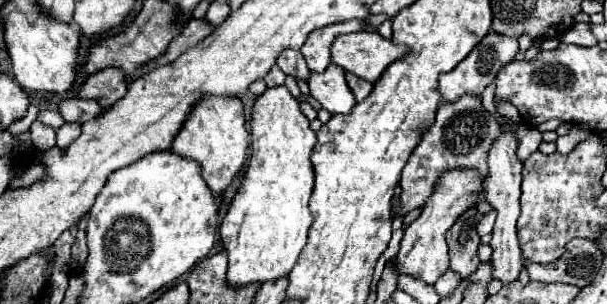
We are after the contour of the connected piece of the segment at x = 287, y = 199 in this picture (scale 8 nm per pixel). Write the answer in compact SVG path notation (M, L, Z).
M284 85L266 89L264 95L256 99L252 109L250 135L252 135L252 153L250 153L248 169L220 225L220 237L222 237L224 249L228 251L228 283L230 285L246 285L254 281L264 283L264 281L280 279L286 273L290 273L298 261L298 255L306 245L308 227L312 223L312 215L308 211L308 199L314 185L310 153L316 143L316 135L310 129L308 119L300 113L298 101L288 93Z

